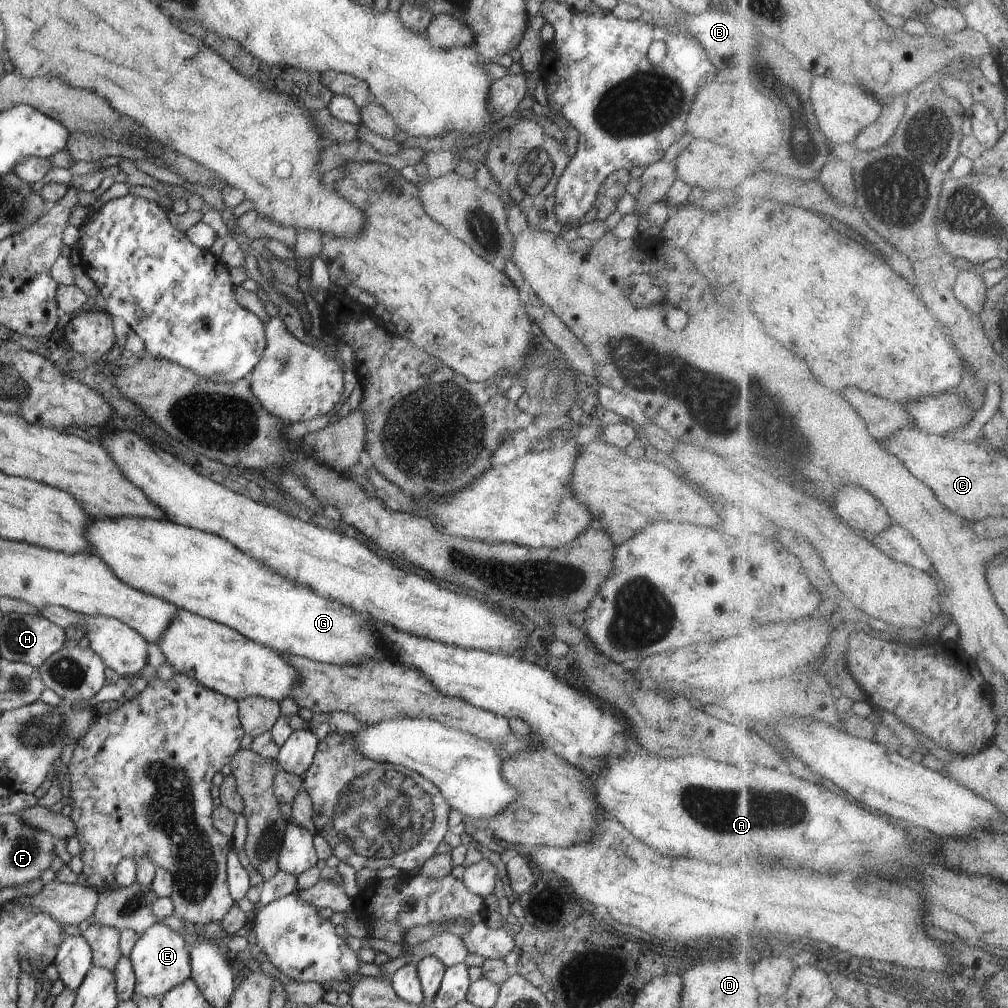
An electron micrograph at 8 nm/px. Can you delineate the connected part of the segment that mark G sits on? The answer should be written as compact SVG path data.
M124 516L91 519L86 540L92 550L89 554L103 558L126 586L230 627L260 646L338 666L366 664L374 658L400 662L372 626L371 614L354 612L340 602L318 596L308 586L298 586L215 534L168 519Z

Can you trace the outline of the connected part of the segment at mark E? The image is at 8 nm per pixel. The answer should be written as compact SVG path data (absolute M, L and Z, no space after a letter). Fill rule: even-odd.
M166 921L147 928L128 956L135 974L134 994L138 997L162 999L172 988L191 977L189 956L189 941L184 939L179 925L175 927Z

